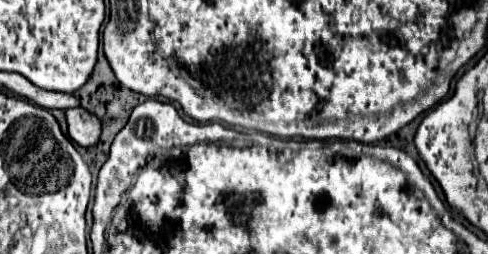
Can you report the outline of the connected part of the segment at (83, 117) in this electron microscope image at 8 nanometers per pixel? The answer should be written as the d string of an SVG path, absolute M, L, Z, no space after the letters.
M84 108L66 110L68 134L80 146L94 146L100 138L100 120Z

